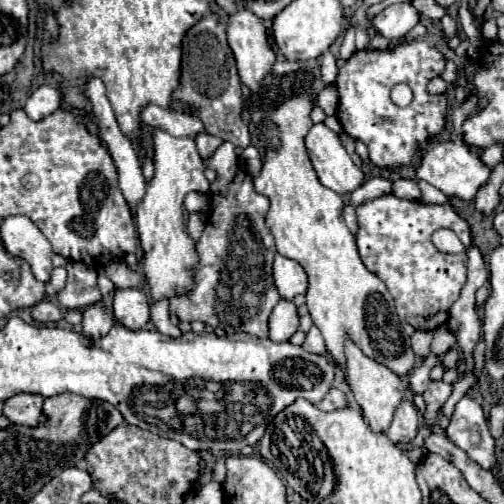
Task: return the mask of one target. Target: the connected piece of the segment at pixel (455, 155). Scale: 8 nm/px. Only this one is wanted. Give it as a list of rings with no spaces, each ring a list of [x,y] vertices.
[[[430,142],[426,144],[426,154],[416,170],[416,176],[420,180],[426,180],[428,184],[442,190],[446,196],[456,196],[462,200],[474,200],[478,190],[488,184],[492,166],[484,164],[482,158],[468,146],[460,142]]]

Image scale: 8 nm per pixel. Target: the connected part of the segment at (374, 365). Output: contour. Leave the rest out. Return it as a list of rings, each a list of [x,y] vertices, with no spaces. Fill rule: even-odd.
[[[346,336],[344,350],[346,350],[346,364],[342,366],[342,370],[344,370],[344,376],[346,376],[350,390],[354,392],[356,402],[360,404],[360,408],[364,412],[366,422],[370,424],[370,428],[374,432],[386,432],[390,422],[392,422],[394,410],[398,408],[398,404],[406,396],[406,384],[390,368],[384,368],[384,364],[364,356],[364,352],[352,342],[350,336]]]

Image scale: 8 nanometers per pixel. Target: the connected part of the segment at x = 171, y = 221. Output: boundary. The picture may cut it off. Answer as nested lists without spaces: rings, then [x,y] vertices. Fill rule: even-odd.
[[[152,128],[154,144],[154,176],[148,182],[146,196],[136,210],[138,238],[144,248],[144,276],[154,300],[188,292],[192,282],[192,266],[196,264],[196,244],[184,230],[184,196],[188,192],[208,192],[210,182],[204,176],[204,164],[194,138],[174,138],[162,128]]]

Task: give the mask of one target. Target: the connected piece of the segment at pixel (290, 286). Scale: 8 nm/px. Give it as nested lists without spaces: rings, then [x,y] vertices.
[[[276,254],[274,258],[274,282],[282,298],[292,300],[298,294],[306,294],[308,288],[308,276],[304,268],[286,256]]]

